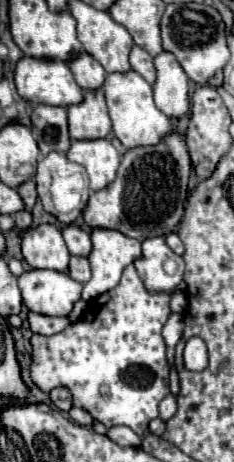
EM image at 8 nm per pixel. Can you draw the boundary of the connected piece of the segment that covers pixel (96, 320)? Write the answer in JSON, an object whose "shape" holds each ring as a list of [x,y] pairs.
{"shape":[[[126,268],[118,288],[90,300],[82,316],[66,330],[52,336],[32,336],[32,380],[44,392],[50,392],[56,386],[70,388],[74,406],[90,412],[90,416],[102,422],[106,428],[124,424],[142,436],[148,430],[148,422],[158,418],[158,404],[168,396],[170,368],[166,360],[166,344],[162,338],[162,326],[170,316],[168,304],[170,296],[146,292],[140,276],[136,274],[136,268]]]}

